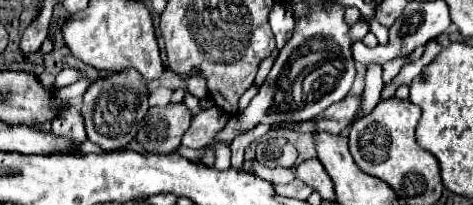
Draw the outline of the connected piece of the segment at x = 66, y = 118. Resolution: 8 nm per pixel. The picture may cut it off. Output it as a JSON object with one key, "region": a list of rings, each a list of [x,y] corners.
{"region":[[[65,105],[61,115],[57,119],[53,119],[51,123],[51,133],[53,135],[61,135],[61,137],[67,137],[75,143],[83,143],[87,141],[87,135],[85,135],[85,127],[83,127],[83,119],[81,119],[81,113],[71,107],[71,105]]]}

